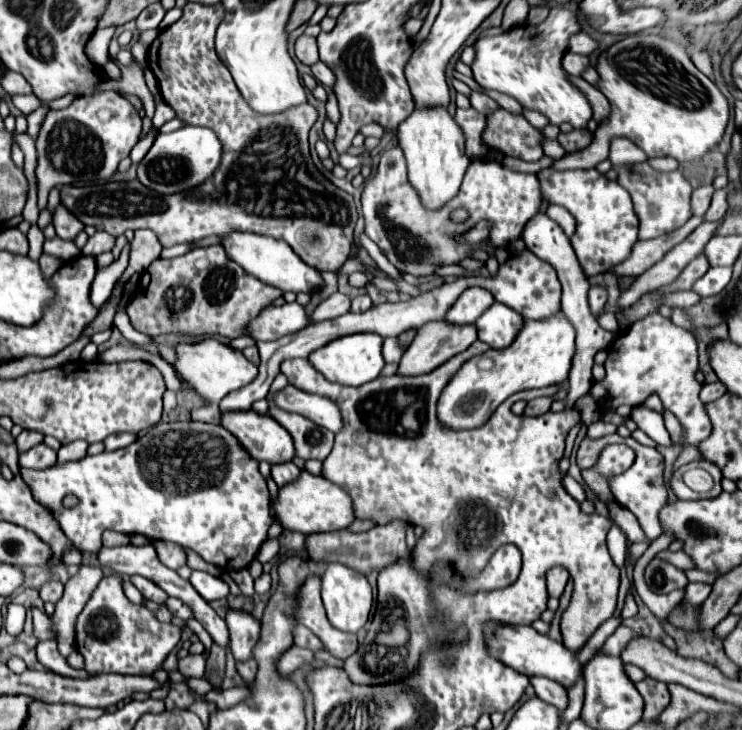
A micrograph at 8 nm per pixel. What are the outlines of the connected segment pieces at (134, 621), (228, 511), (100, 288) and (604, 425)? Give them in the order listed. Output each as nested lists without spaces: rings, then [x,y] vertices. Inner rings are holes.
[[[108,574],[100,580],[76,622],[76,650],[84,656],[84,668],[90,672],[154,674],[180,642],[180,636],[178,626],[162,624],[148,608],[130,602],[122,592],[118,574]]]
[[[160,422],[122,450],[84,456],[82,460],[54,464],[44,470],[21,467],[20,474],[24,482],[38,492],[40,504],[50,506],[56,512],[64,534],[80,552],[96,552],[102,546],[102,532],[114,530],[186,546],[224,572],[234,572],[250,566],[260,546],[268,540],[268,528],[272,526],[270,494],[266,480],[258,472],[258,462],[248,456],[226,428],[206,422]],[[68,494],[78,498],[74,508],[62,506],[62,500]]]
[[[130,244],[124,246],[124,250],[122,250],[118,260],[114,260],[110,266],[98,270],[98,274],[94,278],[94,284],[92,284],[92,290],[90,290],[90,300],[92,300],[92,304],[96,308],[100,308],[110,298],[116,280],[120,278],[120,274],[128,266],[128,258],[130,258]]]
[[[598,420],[598,422],[594,422],[594,424],[588,426],[588,438],[600,438],[600,436],[612,434],[612,432],[616,432],[616,430],[618,430],[616,424],[610,424],[610,422],[602,422],[602,420]]]

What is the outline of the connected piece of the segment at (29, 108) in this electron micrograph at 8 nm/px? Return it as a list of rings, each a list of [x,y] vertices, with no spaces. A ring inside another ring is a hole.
[[[30,94],[30,96],[12,96],[12,102],[14,102],[14,106],[16,106],[22,114],[34,112],[34,110],[38,108],[38,104],[40,104],[34,94]]]

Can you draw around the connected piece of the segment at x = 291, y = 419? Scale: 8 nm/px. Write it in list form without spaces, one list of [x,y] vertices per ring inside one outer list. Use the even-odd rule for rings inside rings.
[[[278,374],[278,378],[272,382],[272,388],[266,396],[266,400],[270,404],[270,410],[268,410],[270,416],[290,432],[290,436],[294,438],[298,456],[310,456],[316,460],[324,460],[332,450],[334,434],[300,414],[284,412],[282,408],[276,408],[274,394],[278,394],[284,386],[288,386],[288,380],[284,374]]]

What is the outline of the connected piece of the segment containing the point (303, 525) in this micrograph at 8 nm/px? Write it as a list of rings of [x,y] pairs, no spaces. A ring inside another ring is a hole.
[[[302,472],[296,482],[280,488],[278,500],[274,504],[274,516],[286,530],[298,530],[302,534],[344,530],[356,520],[354,504],[352,498],[348,498],[348,492],[338,484],[324,480],[324,476],[314,476],[310,472]]]

